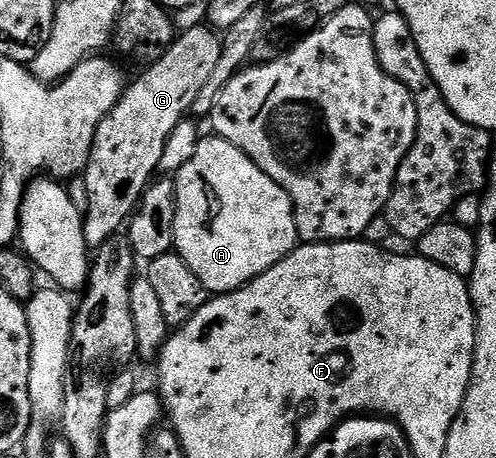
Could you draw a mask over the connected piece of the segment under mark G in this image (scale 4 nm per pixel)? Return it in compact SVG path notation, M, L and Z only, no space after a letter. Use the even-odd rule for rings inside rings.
M210 25L182 31L174 44L156 62L150 63L132 86L130 83L124 89L117 104L101 120L87 169L81 175L89 194L89 210L83 224L88 243L102 243L128 225L140 198L156 177L155 169L162 164L163 153L166 150L168 153L177 124L188 117L197 92L213 76L213 68L221 60L222 47L222 37Z

